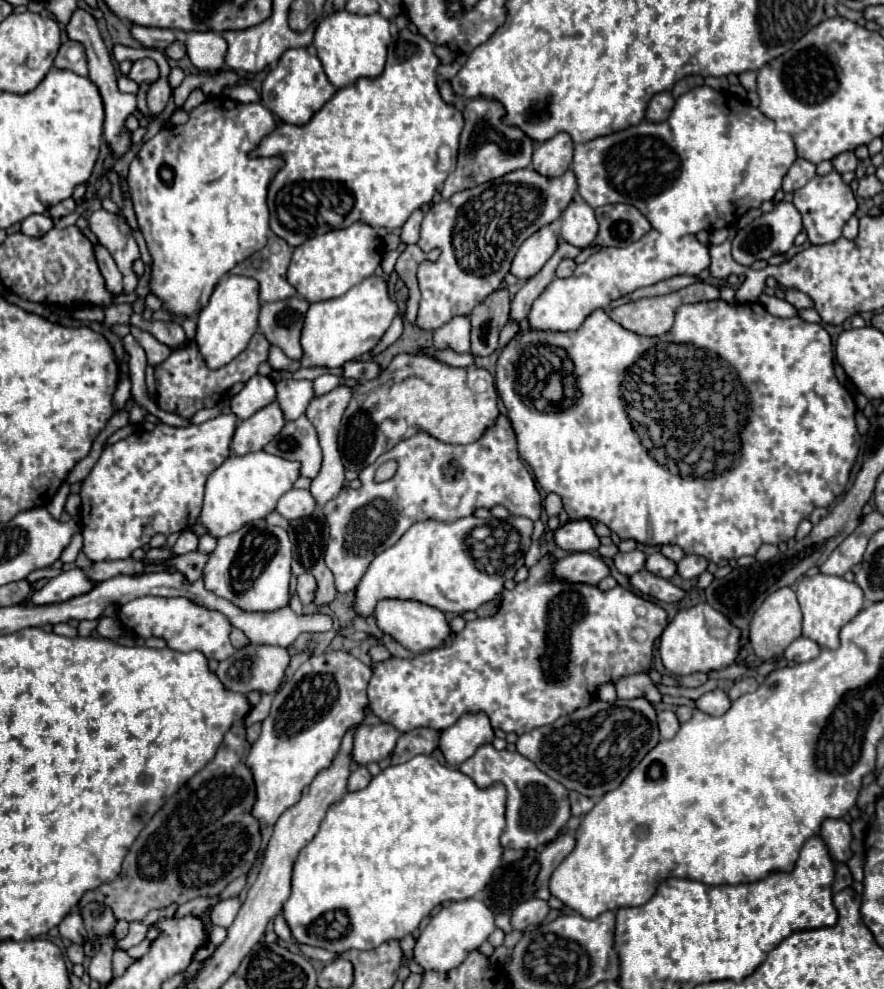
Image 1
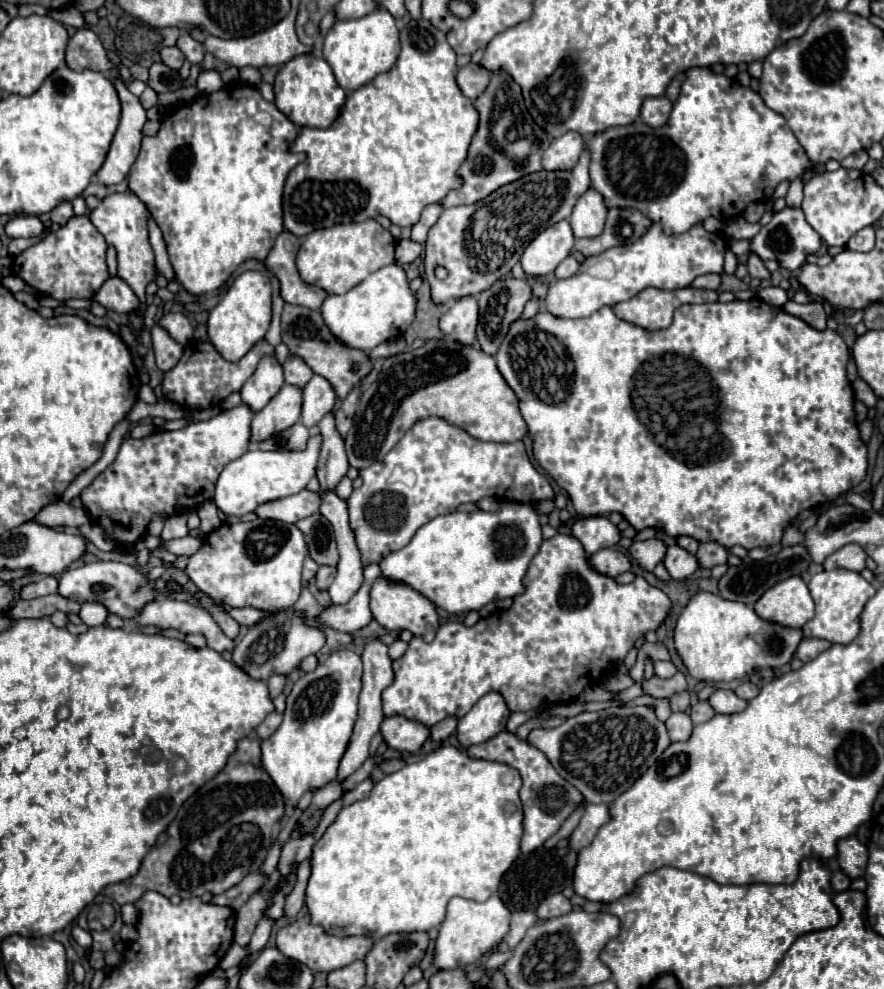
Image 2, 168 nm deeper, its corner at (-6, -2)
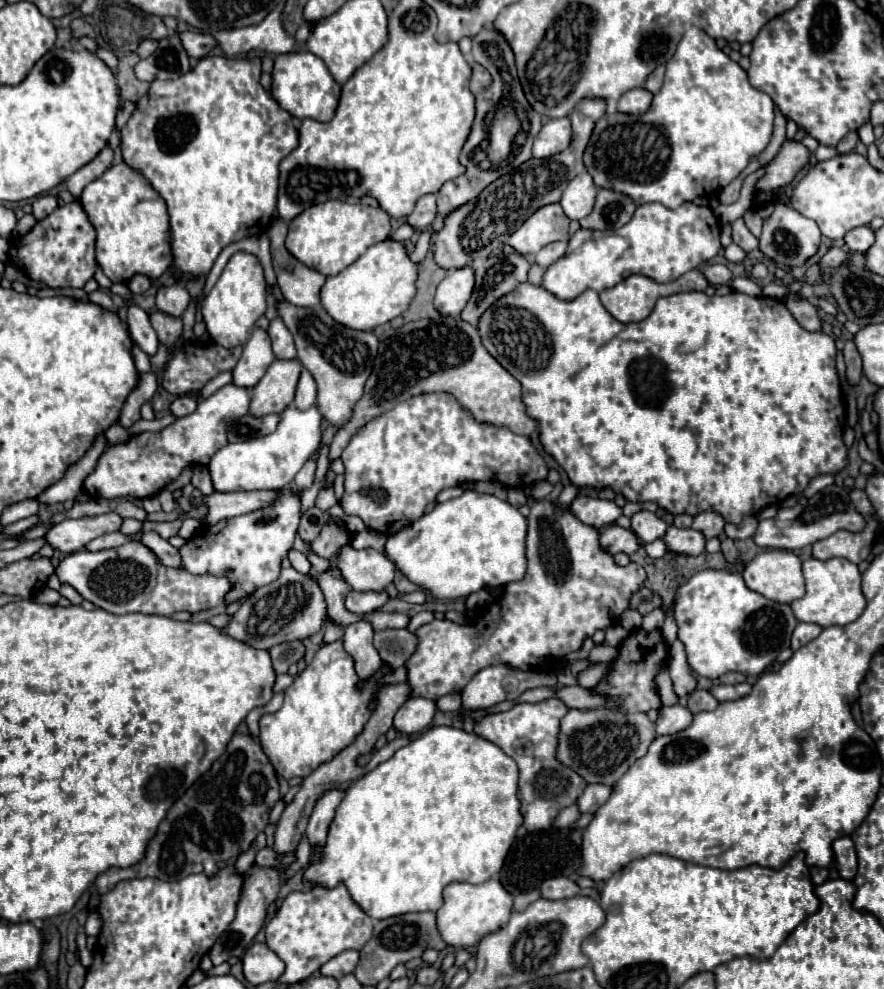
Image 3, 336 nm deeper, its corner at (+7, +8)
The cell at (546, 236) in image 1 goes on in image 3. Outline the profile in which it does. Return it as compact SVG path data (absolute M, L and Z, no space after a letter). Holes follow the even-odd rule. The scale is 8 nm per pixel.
M560 203L540 207L508 239L508 245L520 255L536 255L544 245L568 239L568 223L570 219L564 215Z

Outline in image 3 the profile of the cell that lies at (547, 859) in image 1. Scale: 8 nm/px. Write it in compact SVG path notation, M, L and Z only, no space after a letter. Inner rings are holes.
M588 785L584 789L584 793L576 801L578 811L580 813L596 813L596 809L600 805L604 805L604 801L608 801L610 793L612 793L612 787L606 787L606 785Z

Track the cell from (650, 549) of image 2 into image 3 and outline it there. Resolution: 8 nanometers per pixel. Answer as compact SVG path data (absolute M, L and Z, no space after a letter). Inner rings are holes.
M640 511L632 517L632 525L630 529L636 533L636 537L640 537L642 545L648 545L660 537L664 537L666 533L666 523L662 519L658 519L654 513L650 511Z

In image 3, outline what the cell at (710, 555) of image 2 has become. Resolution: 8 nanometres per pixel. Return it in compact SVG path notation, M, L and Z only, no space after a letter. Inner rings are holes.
M700 513L694 517L692 529L704 533L706 539L712 539L724 531L724 519L718 513Z

